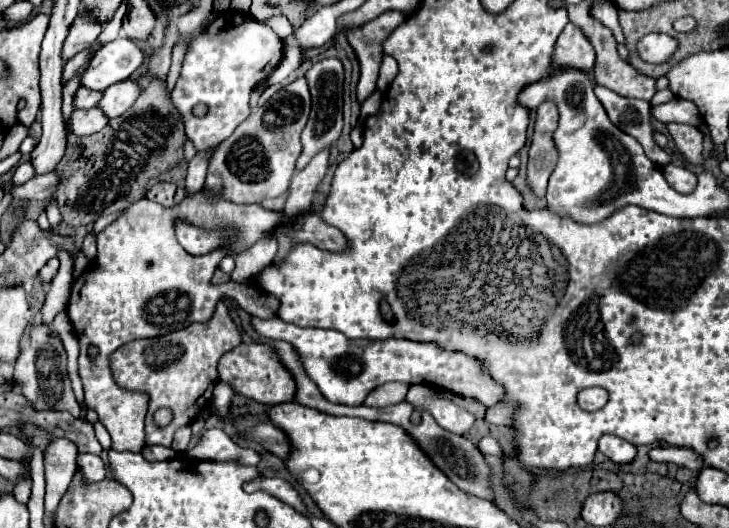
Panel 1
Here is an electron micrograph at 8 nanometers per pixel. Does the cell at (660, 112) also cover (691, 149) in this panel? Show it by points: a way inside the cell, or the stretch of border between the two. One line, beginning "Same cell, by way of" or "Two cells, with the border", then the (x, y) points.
Two cells, with the border (667, 125), (669, 125), (670, 123), (685, 123), (696, 126), (698, 129), (700, 129)

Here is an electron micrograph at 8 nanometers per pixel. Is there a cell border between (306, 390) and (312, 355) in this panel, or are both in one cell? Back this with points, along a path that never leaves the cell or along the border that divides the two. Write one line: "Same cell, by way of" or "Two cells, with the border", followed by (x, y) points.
Two cells, with the border (288, 342), (301, 354), (302, 365), (306, 368), (306, 373), (311, 377), (311, 380), (315, 382), (323, 396), (329, 402), (332, 402)

